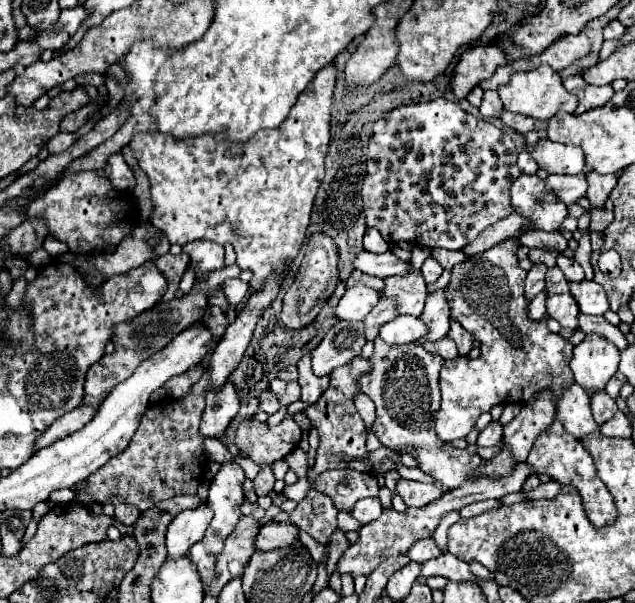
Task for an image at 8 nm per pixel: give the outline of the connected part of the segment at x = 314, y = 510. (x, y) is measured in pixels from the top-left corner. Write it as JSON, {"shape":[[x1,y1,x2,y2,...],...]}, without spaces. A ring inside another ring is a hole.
{"shape":[[314,489,308,491,308,497,298,503,298,507,292,513,280,511,270,521,286,521,292,525,298,525,298,529,308,531,318,543,328,543,330,535,336,531,336,515,338,509,332,505,332,499,328,495,318,493]]}

